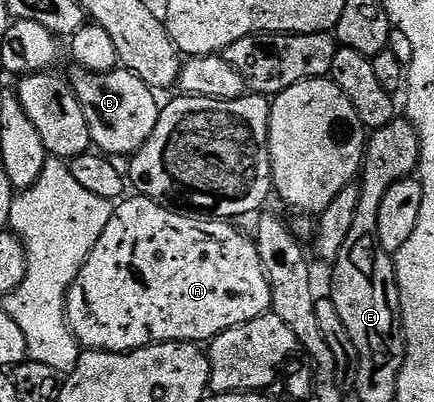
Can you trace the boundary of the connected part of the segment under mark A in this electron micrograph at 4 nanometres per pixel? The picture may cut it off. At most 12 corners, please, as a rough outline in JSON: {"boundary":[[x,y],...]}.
{"boundary":[[141,194],[66,295],[83,349],[271,311],[258,245]]}

